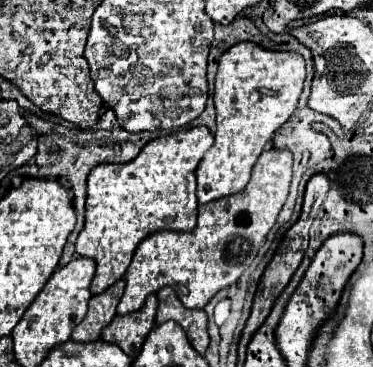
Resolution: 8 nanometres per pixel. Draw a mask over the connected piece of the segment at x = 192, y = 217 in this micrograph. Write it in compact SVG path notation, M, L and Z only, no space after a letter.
M208 127L178 129L170 135L152 139L136 159L128 163L104 163L96 165L88 175L88 195L86 195L86 223L78 235L76 251L82 257L96 261L96 275L92 279L92 295L104 293L112 283L122 279L138 243L154 231L192 231L196 227L198 199L196 199L196 167L204 153L212 147L214 137Z

